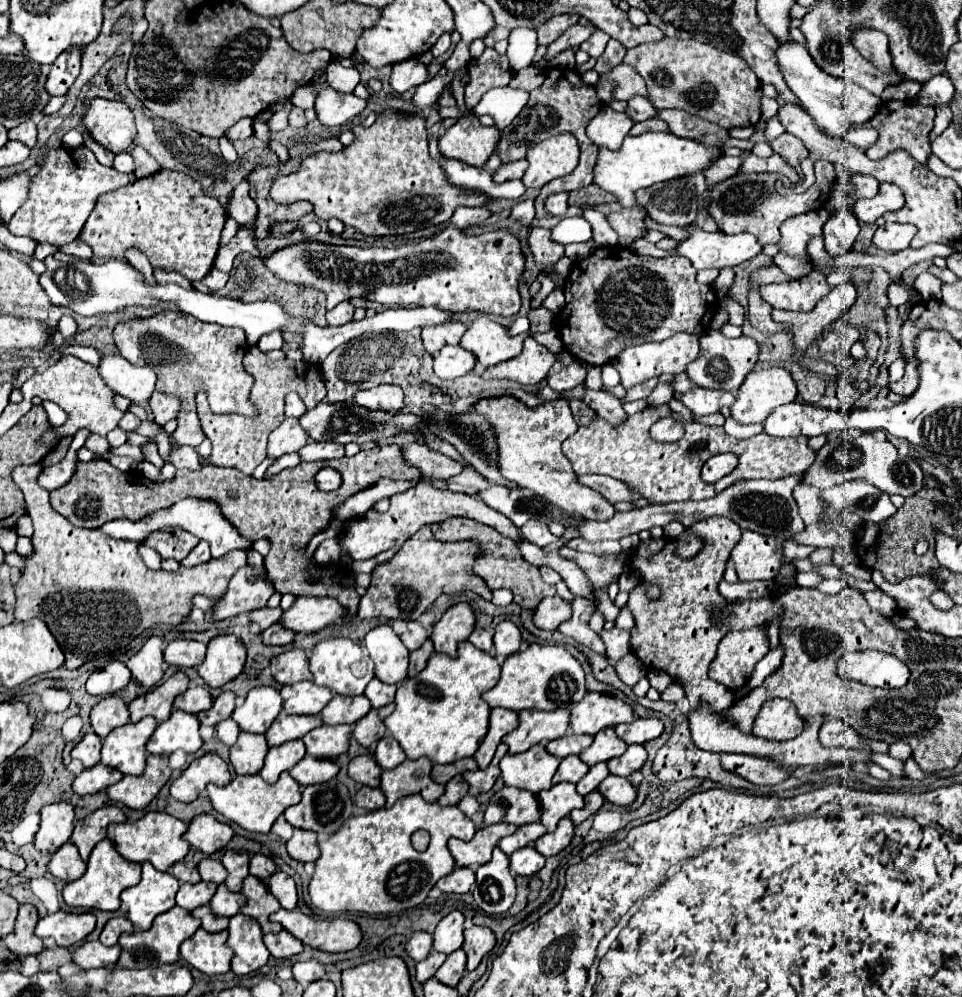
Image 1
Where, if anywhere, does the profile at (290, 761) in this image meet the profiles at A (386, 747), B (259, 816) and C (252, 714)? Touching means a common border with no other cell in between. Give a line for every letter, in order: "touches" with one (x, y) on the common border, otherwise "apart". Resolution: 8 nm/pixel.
A: apart
B: touches (268, 781)
C: apart

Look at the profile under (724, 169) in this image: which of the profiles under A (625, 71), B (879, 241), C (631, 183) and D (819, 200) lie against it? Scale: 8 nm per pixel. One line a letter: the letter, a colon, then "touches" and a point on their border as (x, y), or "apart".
A: apart
B: apart
C: touches (712, 162)
D: touches (723, 180)

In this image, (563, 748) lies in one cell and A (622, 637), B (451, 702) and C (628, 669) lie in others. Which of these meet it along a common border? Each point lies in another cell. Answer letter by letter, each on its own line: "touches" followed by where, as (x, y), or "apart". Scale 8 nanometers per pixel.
A: apart
B: apart
C: apart

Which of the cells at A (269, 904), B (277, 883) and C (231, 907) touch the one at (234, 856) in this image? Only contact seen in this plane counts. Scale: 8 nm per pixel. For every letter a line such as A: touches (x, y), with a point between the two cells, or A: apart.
A: touches (242, 883)
B: apart
C: touches (230, 889)

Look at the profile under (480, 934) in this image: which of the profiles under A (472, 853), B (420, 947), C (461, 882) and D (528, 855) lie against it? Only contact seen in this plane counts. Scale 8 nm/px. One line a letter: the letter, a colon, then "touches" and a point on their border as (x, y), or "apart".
A: apart
B: apart
C: apart
D: apart

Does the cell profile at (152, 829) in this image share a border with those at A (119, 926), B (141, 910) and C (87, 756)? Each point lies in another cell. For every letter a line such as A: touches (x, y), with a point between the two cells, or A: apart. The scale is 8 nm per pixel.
A: apart
B: touches (154, 867)
C: apart

